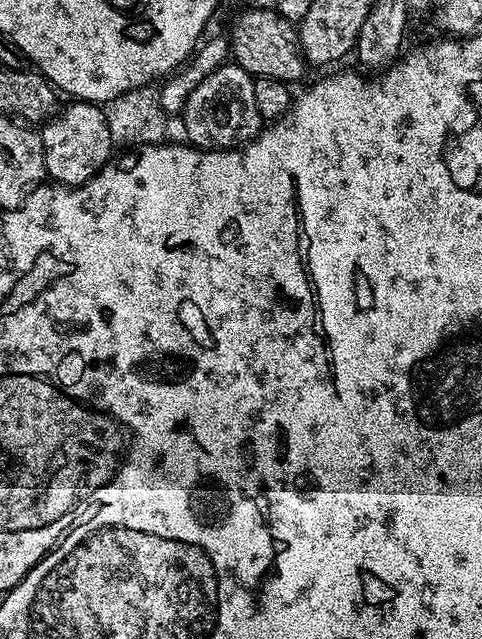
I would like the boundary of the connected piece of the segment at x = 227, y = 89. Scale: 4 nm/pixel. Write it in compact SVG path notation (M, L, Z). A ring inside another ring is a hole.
M225 62L216 68L186 98L182 117L188 139L197 148L223 150L238 148L256 139L262 131L262 117L254 102L254 77L234 62Z

